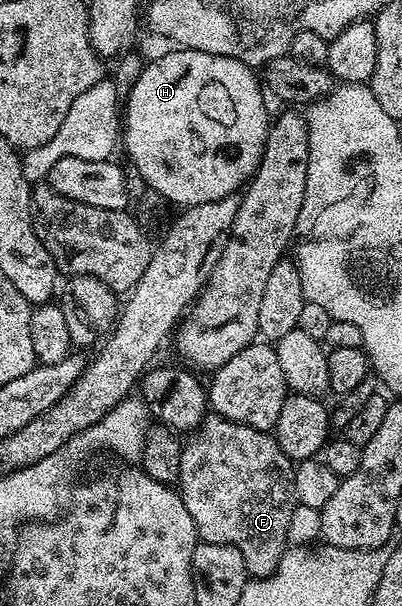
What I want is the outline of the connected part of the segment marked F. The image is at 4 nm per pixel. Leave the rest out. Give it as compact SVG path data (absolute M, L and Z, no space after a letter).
M215 415L205 416L200 428L187 441L180 451L178 492L194 519L197 538L206 545L238 547L249 574L253 578L266 577L286 552L288 524L294 508L294 462L285 455L271 432Z

